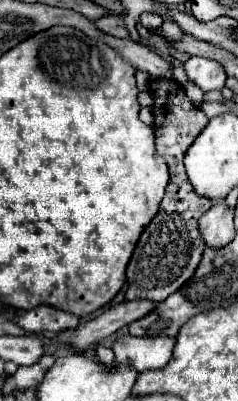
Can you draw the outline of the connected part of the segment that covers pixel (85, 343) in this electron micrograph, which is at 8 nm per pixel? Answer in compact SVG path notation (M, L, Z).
M136 299L136 301L122 303L122 305L114 305L114 307L106 309L102 315L98 315L96 319L78 325L78 329L70 329L70 331L60 333L56 339L62 343L70 343L76 349L86 349L92 343L130 325L132 321L146 317L158 305L160 305L158 301L150 301L150 299Z

